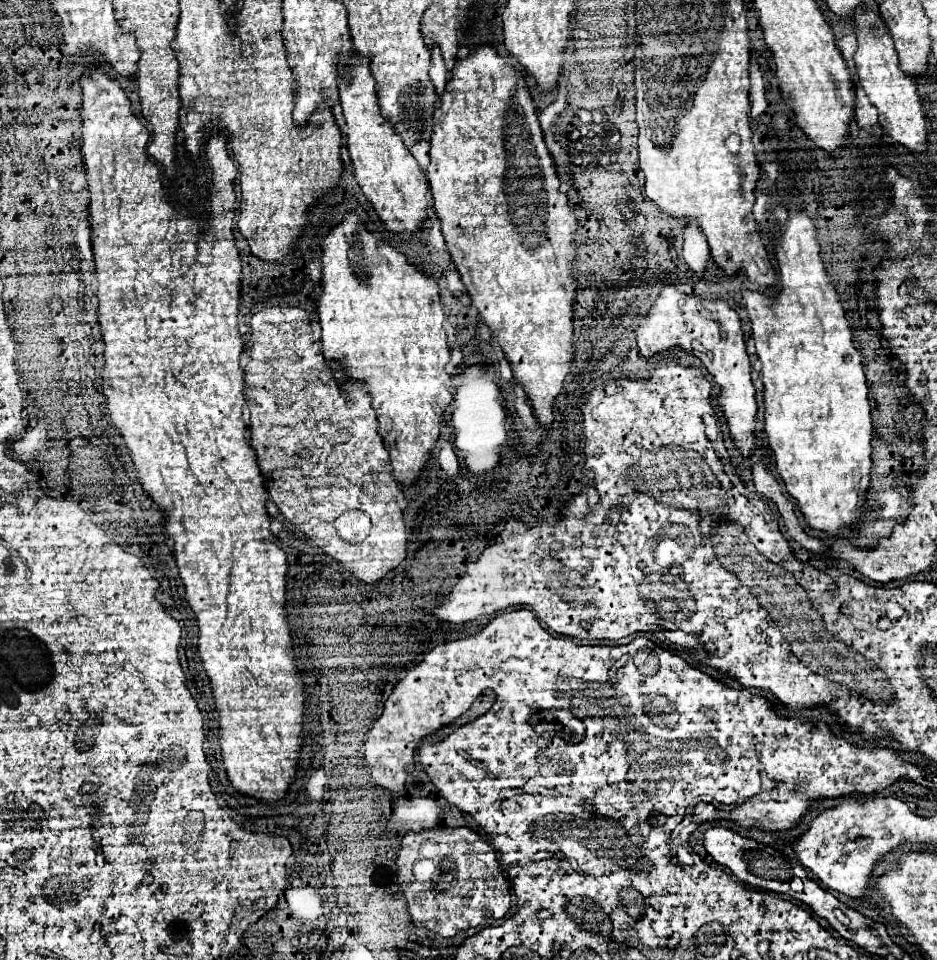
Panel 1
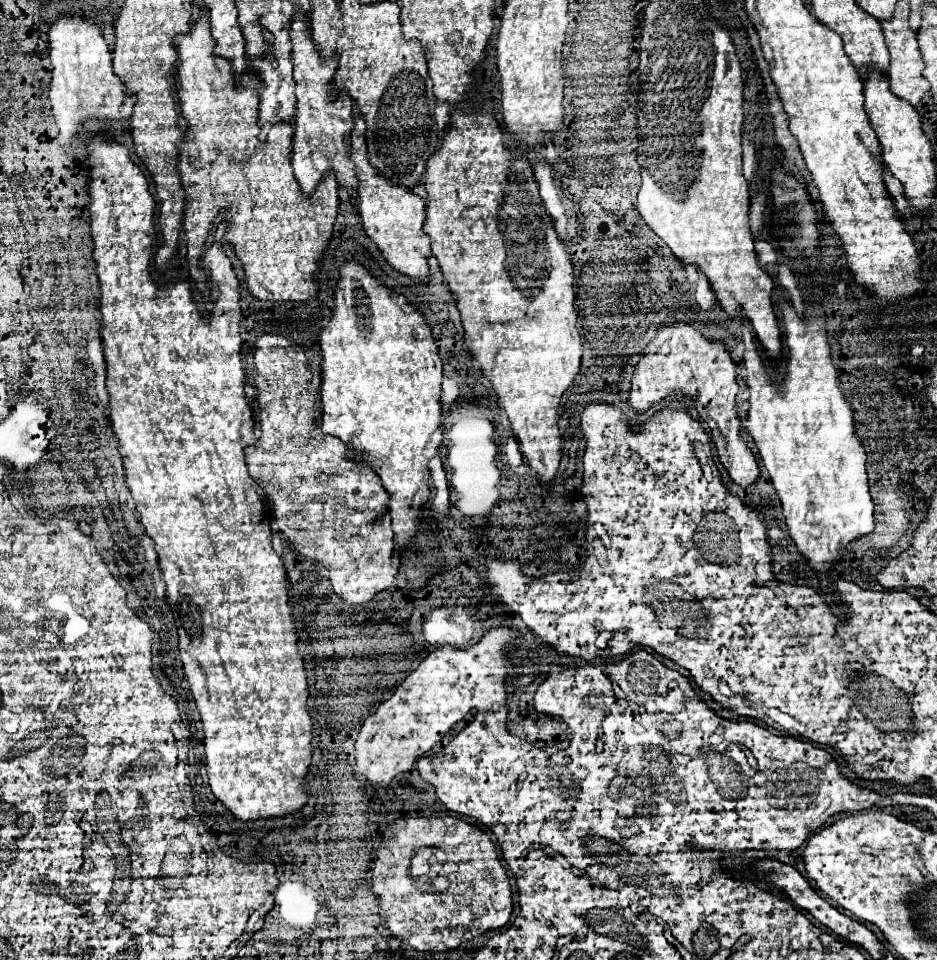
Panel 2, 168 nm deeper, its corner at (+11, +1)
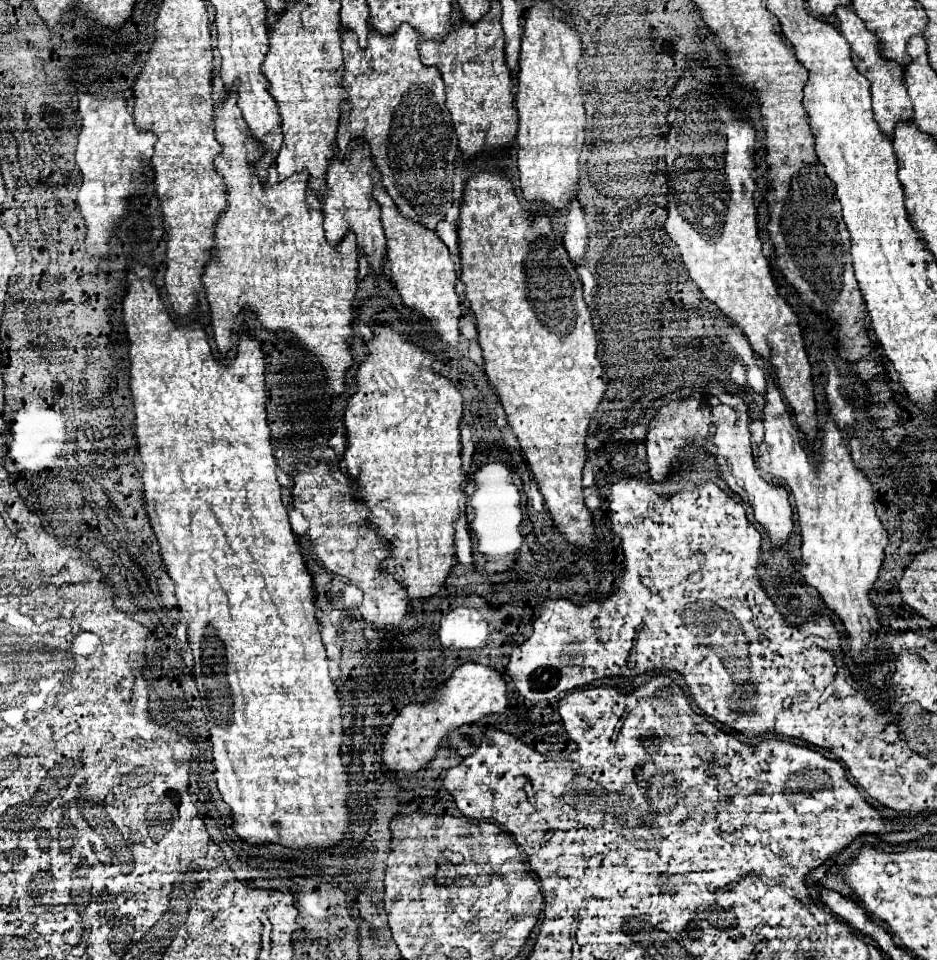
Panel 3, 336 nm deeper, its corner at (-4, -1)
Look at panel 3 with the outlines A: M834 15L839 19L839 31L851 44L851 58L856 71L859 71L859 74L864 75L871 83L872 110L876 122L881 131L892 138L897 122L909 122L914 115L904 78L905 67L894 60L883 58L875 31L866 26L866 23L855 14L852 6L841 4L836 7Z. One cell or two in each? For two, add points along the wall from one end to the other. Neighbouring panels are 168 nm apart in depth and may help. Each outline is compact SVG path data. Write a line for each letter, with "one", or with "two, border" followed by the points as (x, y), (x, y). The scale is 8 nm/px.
A: one

